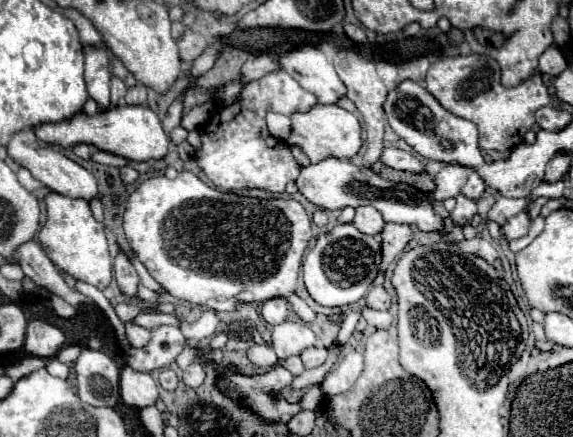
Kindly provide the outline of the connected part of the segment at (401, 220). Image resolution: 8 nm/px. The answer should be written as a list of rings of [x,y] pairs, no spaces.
[[[326,158],[318,164],[310,164],[300,170],[300,176],[296,180],[298,190],[316,206],[324,210],[342,210],[346,206],[358,208],[358,206],[372,206],[382,212],[382,218],[386,222],[394,224],[412,224],[420,228],[422,232],[438,232],[444,236],[444,218],[434,210],[432,202],[428,200],[428,194],[422,190],[410,186],[410,184],[396,184],[380,178],[370,168],[362,168],[352,164],[350,160],[338,160],[338,158]]]

